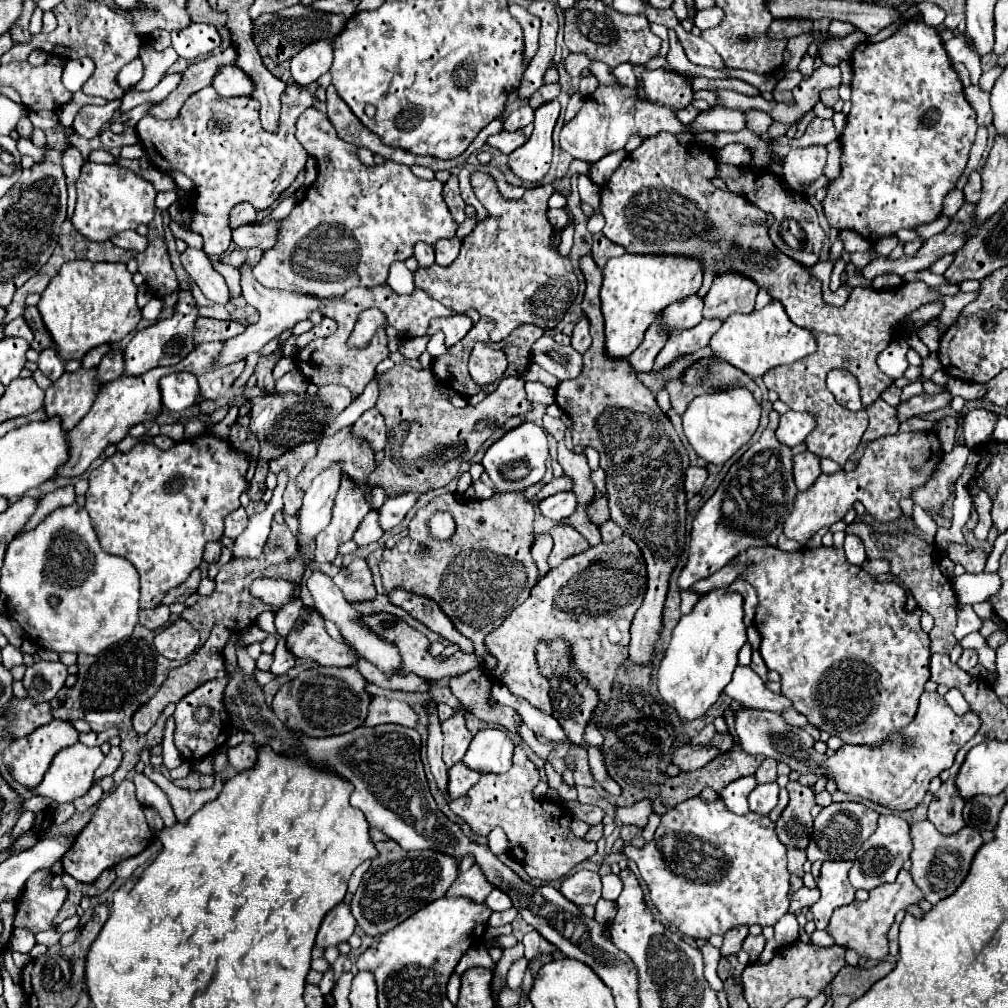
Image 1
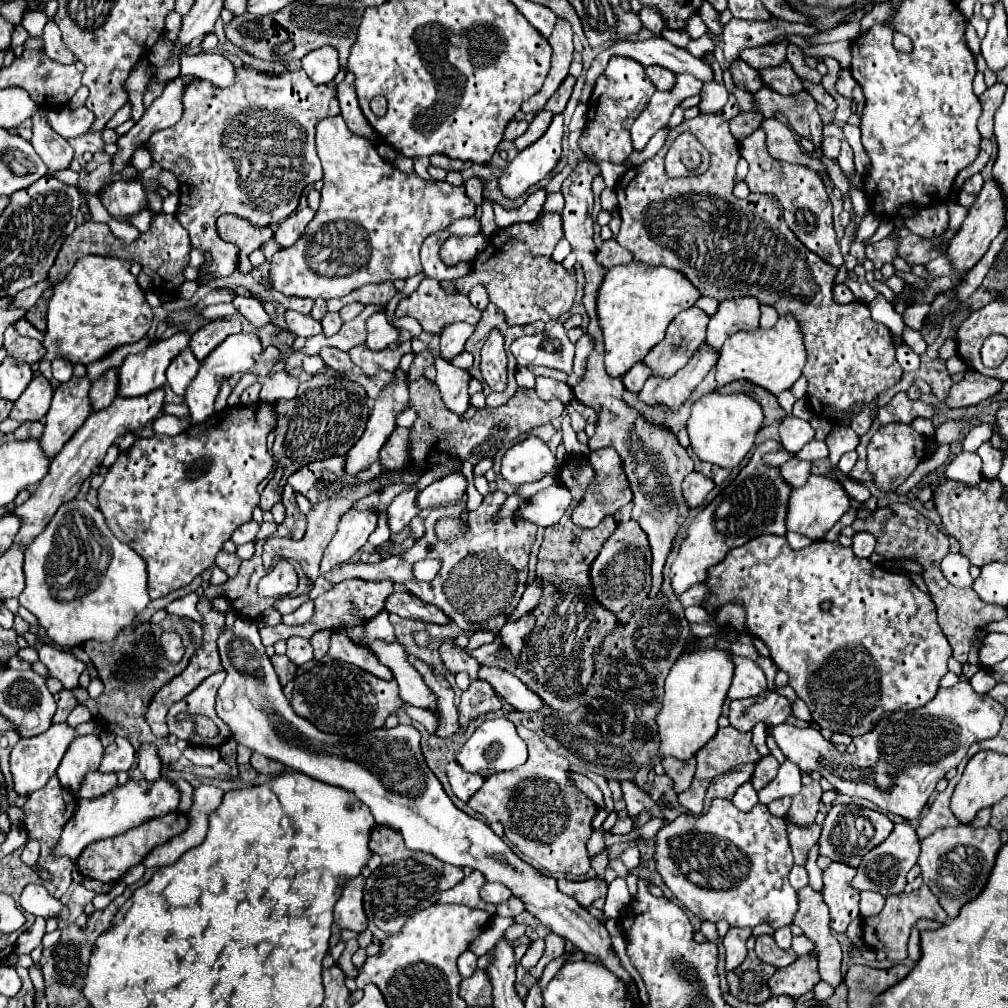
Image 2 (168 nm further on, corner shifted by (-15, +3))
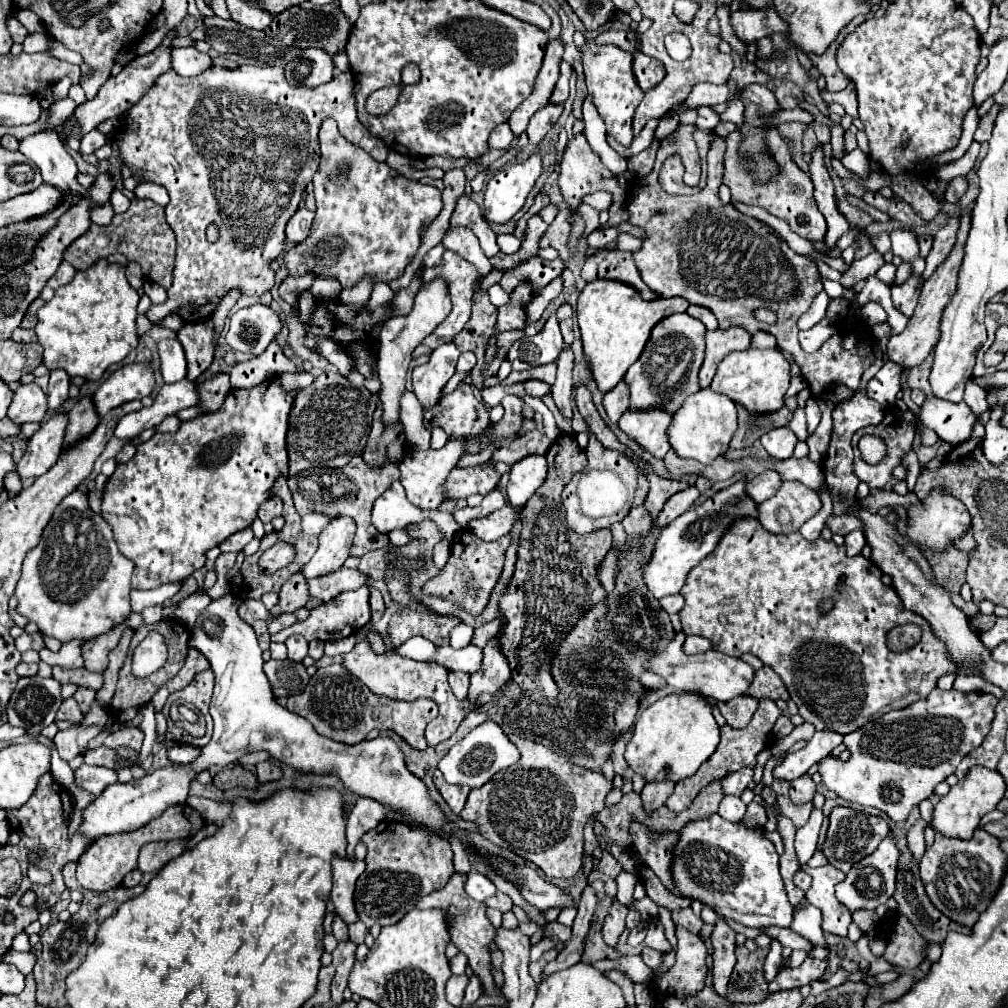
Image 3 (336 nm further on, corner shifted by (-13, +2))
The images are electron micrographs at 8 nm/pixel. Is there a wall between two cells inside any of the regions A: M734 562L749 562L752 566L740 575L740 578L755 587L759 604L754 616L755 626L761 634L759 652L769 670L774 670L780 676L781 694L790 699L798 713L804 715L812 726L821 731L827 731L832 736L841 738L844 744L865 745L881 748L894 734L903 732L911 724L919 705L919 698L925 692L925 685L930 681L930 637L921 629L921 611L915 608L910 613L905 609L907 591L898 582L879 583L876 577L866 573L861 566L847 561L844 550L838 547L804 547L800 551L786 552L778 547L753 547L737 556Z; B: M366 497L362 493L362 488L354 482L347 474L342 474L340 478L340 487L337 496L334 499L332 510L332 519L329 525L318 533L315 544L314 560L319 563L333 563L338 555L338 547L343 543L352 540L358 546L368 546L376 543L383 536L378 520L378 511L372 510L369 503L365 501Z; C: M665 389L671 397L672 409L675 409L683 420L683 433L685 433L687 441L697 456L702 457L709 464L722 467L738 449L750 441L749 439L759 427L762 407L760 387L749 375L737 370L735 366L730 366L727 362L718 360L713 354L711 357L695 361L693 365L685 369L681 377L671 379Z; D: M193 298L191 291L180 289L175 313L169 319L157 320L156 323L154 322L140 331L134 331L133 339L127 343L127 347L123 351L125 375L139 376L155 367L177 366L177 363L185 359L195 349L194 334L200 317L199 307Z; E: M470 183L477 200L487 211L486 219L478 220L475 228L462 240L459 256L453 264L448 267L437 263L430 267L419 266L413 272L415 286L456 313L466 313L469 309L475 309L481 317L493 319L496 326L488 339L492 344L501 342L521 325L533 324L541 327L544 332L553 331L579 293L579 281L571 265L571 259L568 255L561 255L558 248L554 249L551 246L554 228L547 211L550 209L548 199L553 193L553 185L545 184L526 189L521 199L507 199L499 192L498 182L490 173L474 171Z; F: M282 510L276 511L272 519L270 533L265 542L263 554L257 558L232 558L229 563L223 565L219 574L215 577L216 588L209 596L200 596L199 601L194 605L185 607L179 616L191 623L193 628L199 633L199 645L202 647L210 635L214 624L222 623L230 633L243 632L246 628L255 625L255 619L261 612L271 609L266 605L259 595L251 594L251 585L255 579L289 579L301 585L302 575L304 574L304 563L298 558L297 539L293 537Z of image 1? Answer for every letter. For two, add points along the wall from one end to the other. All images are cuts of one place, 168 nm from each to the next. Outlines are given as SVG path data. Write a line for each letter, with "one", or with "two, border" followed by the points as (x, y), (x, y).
A: one
B: two, border (372, 510), (360, 521), (354, 530), (352, 539)
C: two, border (759, 402), (746, 388), (732, 386), (697, 396), (686, 407), (682, 415)
D: one
E: one
F: one

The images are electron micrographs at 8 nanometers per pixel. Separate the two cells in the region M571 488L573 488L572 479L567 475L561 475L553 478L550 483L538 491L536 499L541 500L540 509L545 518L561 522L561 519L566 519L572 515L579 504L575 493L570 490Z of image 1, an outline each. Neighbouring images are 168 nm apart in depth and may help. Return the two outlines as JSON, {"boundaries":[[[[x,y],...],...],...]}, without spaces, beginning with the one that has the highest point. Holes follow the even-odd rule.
{"boundaries":[[[[567,475],[553,478],[550,483],[547,483],[541,490],[538,491],[536,499],[543,500],[550,495],[560,492],[567,492],[573,488],[573,481]]],[[[571,490],[555,493],[540,501],[540,509],[545,518],[559,522],[571,516],[578,505],[577,497]]]]}

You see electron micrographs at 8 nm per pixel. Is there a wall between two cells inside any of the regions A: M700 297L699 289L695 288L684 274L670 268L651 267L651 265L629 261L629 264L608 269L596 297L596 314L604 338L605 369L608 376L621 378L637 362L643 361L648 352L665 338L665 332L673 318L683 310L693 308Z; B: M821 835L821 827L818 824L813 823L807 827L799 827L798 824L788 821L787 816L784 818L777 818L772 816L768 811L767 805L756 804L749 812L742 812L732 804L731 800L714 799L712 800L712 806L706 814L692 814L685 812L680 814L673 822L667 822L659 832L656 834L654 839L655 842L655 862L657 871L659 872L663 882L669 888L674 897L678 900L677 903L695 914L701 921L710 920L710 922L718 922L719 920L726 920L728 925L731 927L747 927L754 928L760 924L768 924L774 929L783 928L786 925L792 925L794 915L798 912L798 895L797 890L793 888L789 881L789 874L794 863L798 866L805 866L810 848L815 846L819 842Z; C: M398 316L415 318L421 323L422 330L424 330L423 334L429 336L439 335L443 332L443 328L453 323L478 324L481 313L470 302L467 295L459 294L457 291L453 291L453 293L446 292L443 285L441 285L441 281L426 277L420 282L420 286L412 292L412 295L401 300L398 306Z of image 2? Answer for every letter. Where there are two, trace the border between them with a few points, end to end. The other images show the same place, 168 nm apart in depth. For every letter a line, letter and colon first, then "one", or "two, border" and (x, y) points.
A: one
B: two, border (784, 818), (787, 842), (795, 862)
C: one

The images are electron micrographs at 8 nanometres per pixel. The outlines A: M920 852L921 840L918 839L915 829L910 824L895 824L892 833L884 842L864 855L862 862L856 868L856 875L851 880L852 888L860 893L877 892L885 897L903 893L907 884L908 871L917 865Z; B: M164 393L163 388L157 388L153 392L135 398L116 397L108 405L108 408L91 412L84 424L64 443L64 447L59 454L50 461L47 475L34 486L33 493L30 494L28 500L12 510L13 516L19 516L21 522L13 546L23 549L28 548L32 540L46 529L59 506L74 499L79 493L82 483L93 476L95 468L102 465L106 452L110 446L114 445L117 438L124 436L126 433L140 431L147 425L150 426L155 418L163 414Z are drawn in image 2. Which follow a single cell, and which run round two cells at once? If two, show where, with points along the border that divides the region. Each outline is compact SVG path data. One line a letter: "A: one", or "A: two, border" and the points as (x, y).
A: one
B: one

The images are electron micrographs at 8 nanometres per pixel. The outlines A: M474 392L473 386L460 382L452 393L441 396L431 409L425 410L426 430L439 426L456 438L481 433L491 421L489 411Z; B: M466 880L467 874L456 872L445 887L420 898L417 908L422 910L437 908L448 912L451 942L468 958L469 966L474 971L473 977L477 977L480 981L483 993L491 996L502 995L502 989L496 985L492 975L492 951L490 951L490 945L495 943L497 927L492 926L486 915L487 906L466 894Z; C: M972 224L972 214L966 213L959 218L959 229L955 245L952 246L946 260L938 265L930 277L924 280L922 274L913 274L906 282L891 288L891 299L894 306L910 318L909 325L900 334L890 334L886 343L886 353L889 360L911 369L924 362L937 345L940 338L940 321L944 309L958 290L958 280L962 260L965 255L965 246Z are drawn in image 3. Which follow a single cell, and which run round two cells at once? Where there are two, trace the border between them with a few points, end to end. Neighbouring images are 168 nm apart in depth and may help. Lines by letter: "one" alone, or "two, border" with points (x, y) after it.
A: one
B: one
C: two, border (925, 280), (921, 286), (916, 307), (908, 317)

